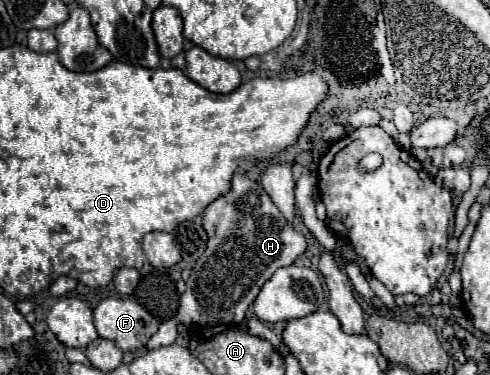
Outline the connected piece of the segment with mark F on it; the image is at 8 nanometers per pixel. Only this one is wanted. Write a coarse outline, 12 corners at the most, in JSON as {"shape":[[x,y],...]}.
{"shape":[[103,299],[99,337],[139,351],[159,321],[137,301]]}

